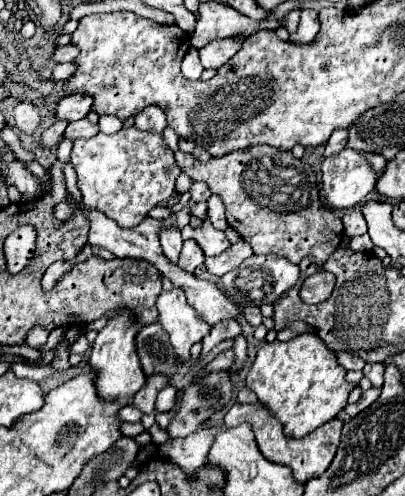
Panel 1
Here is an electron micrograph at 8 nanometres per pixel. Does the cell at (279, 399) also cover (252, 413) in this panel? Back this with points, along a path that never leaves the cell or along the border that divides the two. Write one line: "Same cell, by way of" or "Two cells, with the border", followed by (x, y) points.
Two cells, with the border (257, 401), (260, 401), (267, 408), (267, 411), (283, 424), (284, 434), (288, 438), (303, 438), (330, 420)

